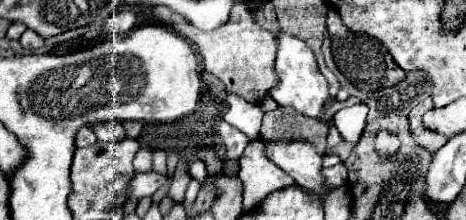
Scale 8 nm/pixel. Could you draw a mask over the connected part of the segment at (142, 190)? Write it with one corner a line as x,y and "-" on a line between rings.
148,172
148,174
134,174
130,182
130,198
146,198
152,196
158,188
162,188
168,182
168,176
158,174
158,172

